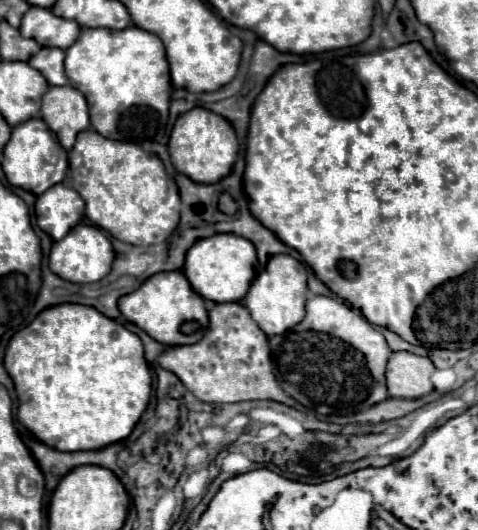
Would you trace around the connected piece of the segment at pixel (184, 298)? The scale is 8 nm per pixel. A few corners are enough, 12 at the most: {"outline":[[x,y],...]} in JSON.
{"outline":[[158,272],[118,300],[122,316],[166,346],[208,328],[182,272]]}

